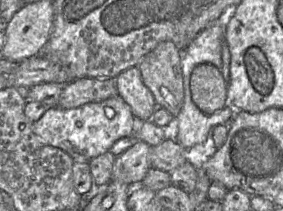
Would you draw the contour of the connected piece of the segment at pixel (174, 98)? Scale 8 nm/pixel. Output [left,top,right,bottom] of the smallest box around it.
[137,41,184,117]

